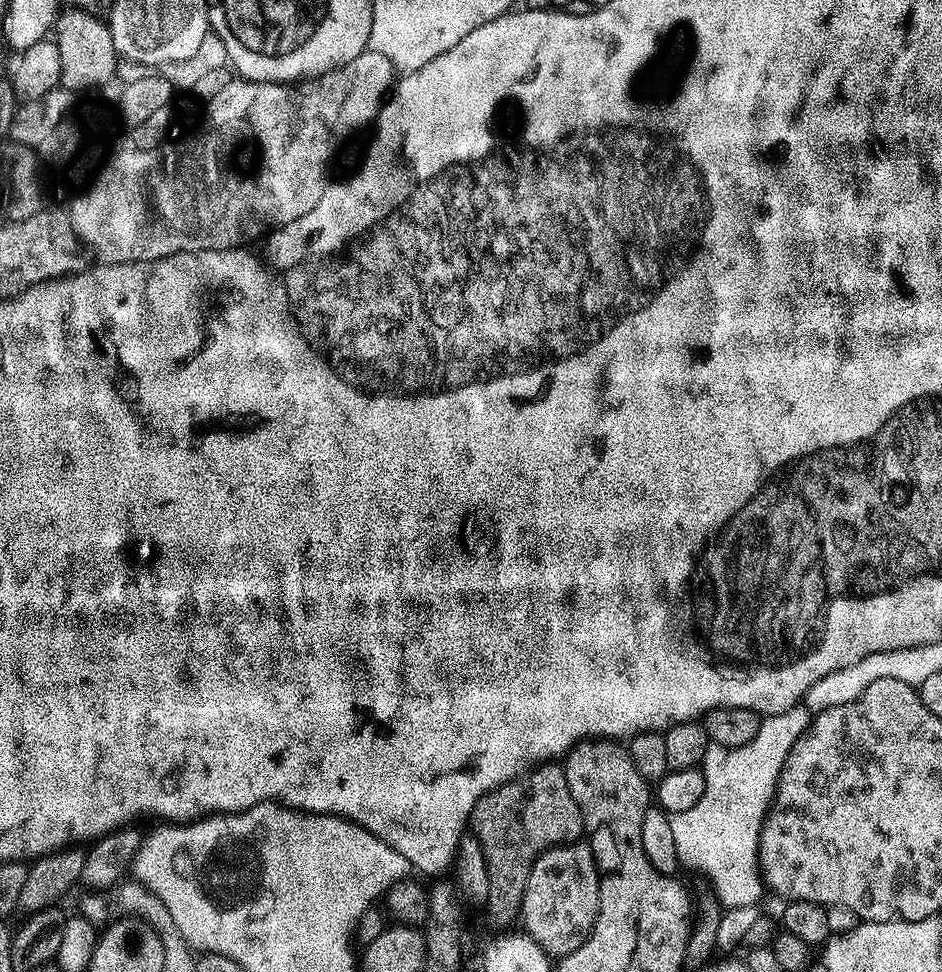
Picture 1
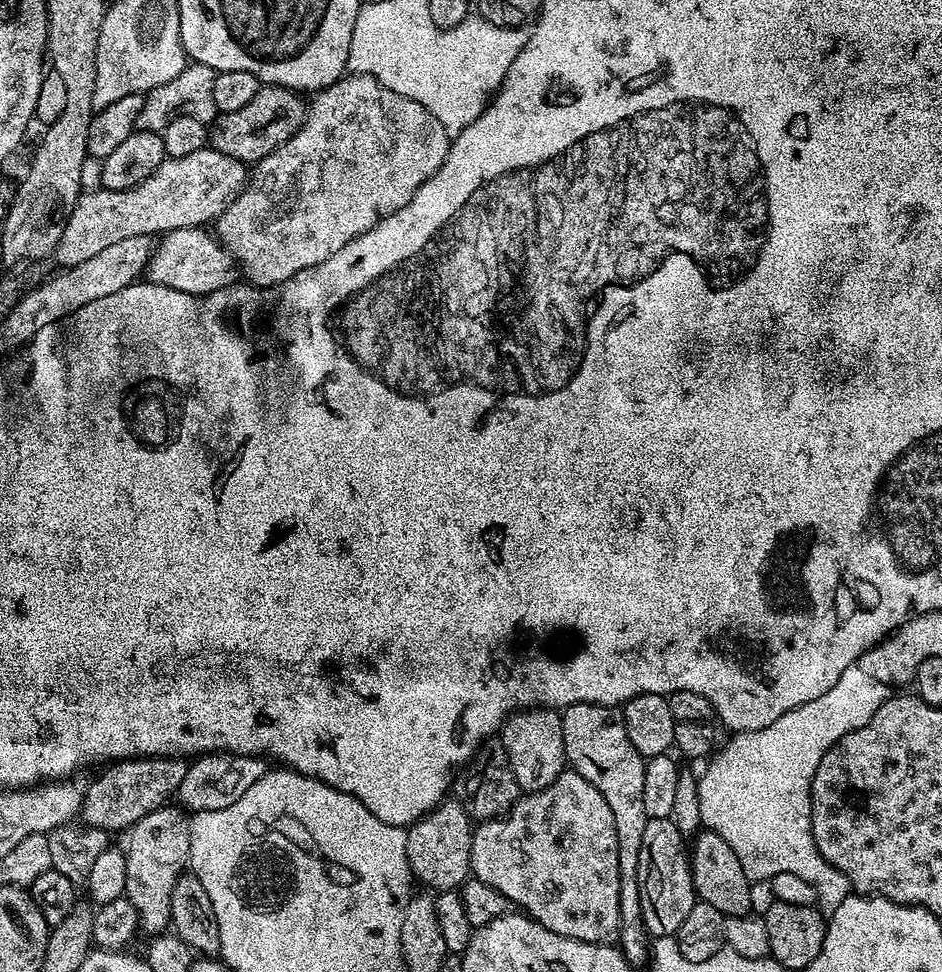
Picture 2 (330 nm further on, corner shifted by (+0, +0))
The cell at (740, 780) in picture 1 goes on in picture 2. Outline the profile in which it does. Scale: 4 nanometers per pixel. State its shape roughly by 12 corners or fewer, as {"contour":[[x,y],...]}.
{"contour":[[859,663],[744,730],[698,776],[700,823],[753,882],[798,874],[832,913],[818,762],[888,701]]}

